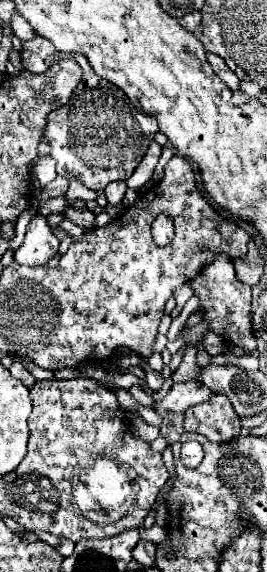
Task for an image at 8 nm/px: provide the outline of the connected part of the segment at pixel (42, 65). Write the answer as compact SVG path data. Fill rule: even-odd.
M35 36L33 40L23 42L21 64L25 72L31 72L31 74L45 72L57 60L59 60L59 52L53 48L53 44L49 44L49 40Z

